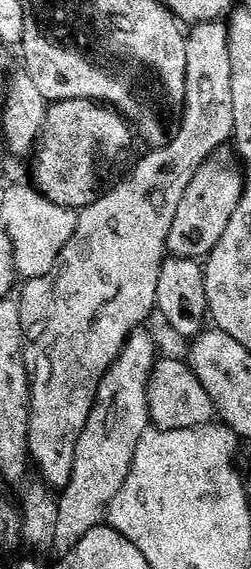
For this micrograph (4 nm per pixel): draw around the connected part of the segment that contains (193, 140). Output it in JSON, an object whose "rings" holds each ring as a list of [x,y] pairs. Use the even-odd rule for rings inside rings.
{"rings":[[[225,21],[200,22],[189,27],[186,39],[186,103],[182,106],[181,115],[176,123],[169,142],[164,146],[153,147],[134,166],[134,171],[123,182],[118,182],[110,191],[103,193],[92,204],[88,204],[78,214],[76,232],[72,232],[72,240],[64,244],[64,252],[56,260],[52,272],[39,278],[31,278],[25,283],[22,298],[18,302],[18,311],[22,321],[22,335],[26,338],[26,367],[30,373],[30,456],[33,465],[38,465],[41,481],[51,490],[60,492],[72,480],[72,464],[76,464],[76,444],[80,444],[80,436],[84,432],[84,424],[88,424],[88,416],[94,407],[100,384],[112,364],[120,356],[127,340],[142,327],[146,317],[155,313],[158,301],[156,300],[156,284],[160,284],[160,268],[167,257],[166,240],[168,232],[172,230],[172,220],[176,218],[176,208],[180,208],[180,200],[184,200],[184,192],[188,192],[188,184],[200,172],[200,168],[217,150],[223,149],[234,137],[234,121],[232,120],[232,64],[230,63],[230,27]]]}

